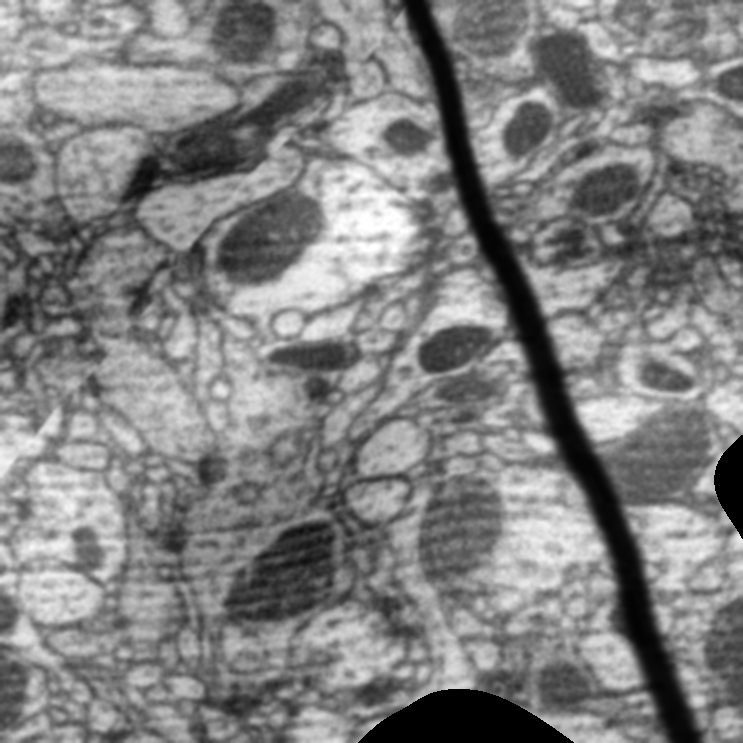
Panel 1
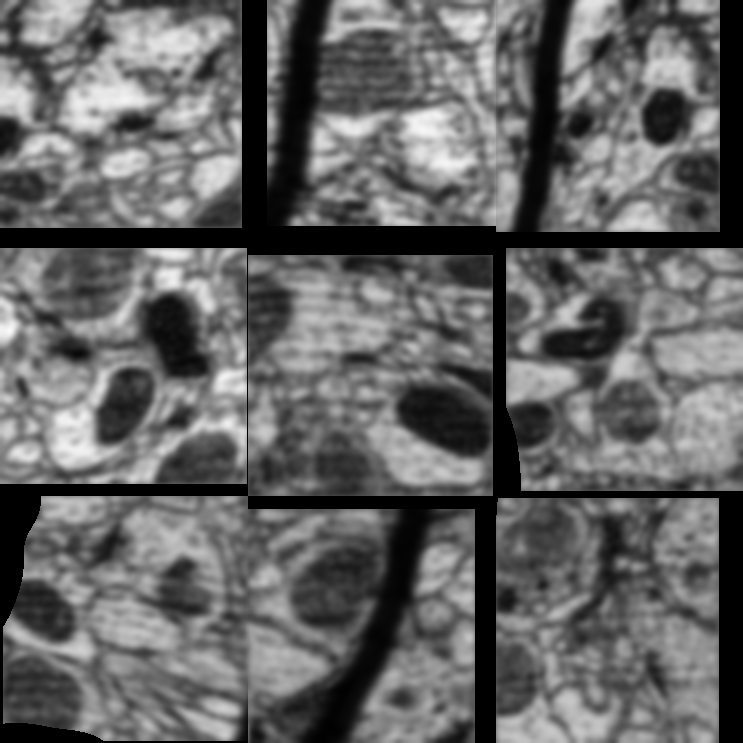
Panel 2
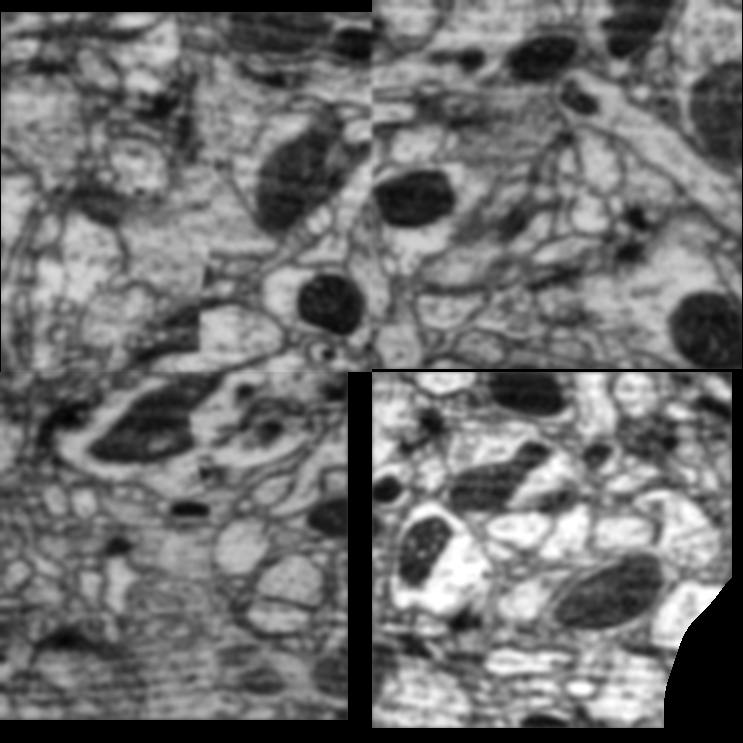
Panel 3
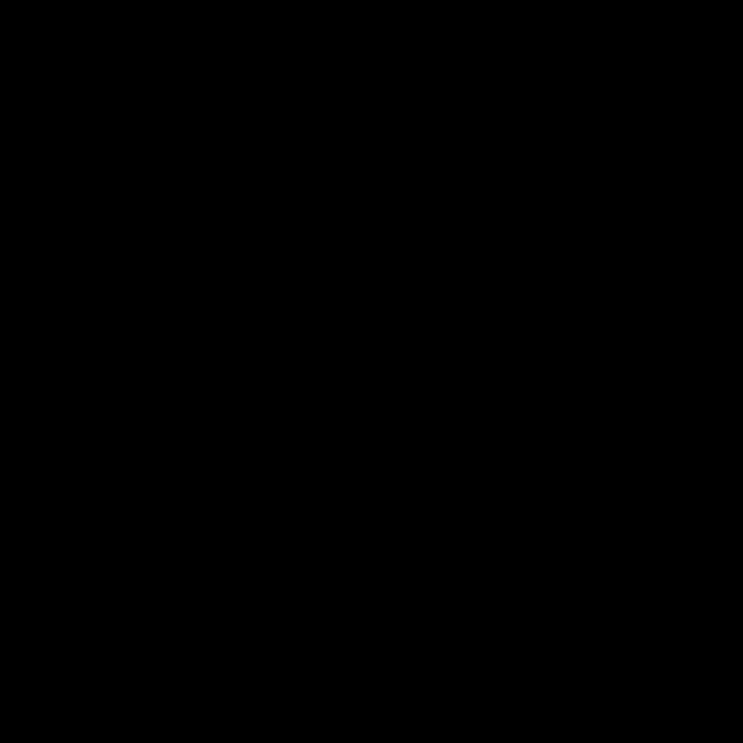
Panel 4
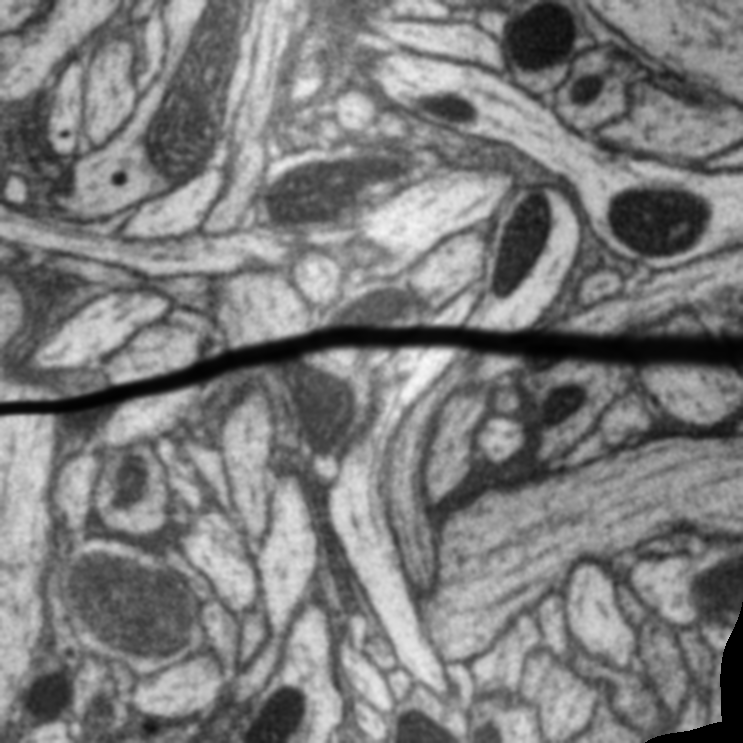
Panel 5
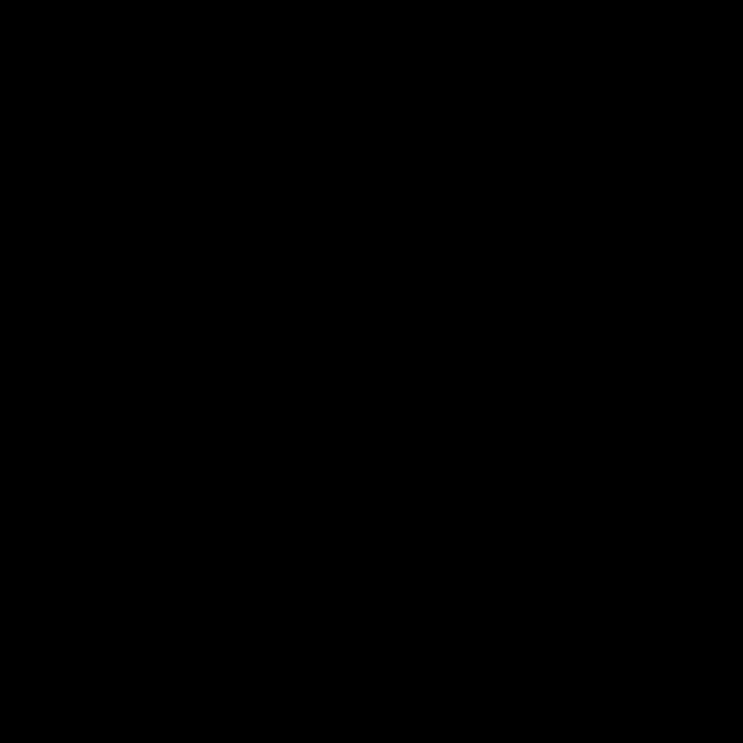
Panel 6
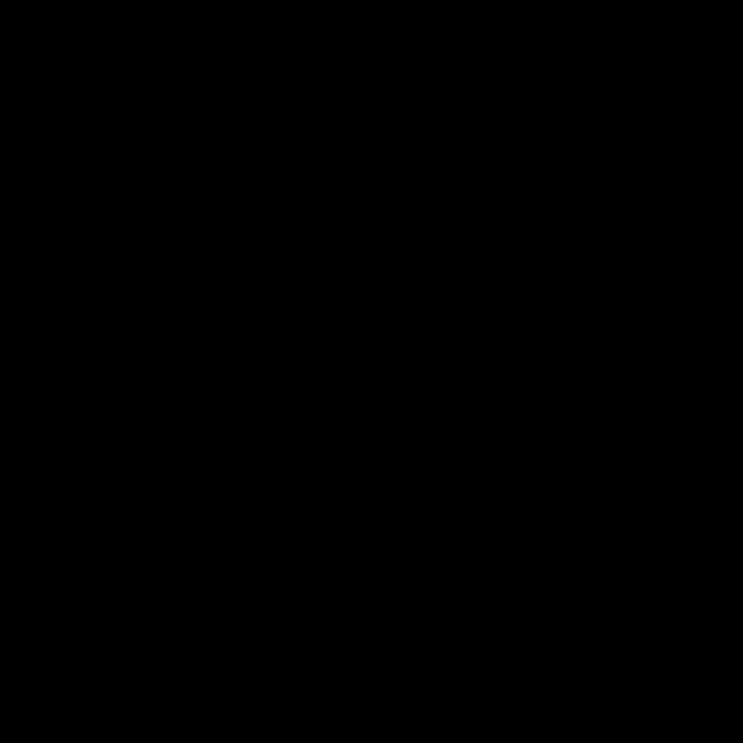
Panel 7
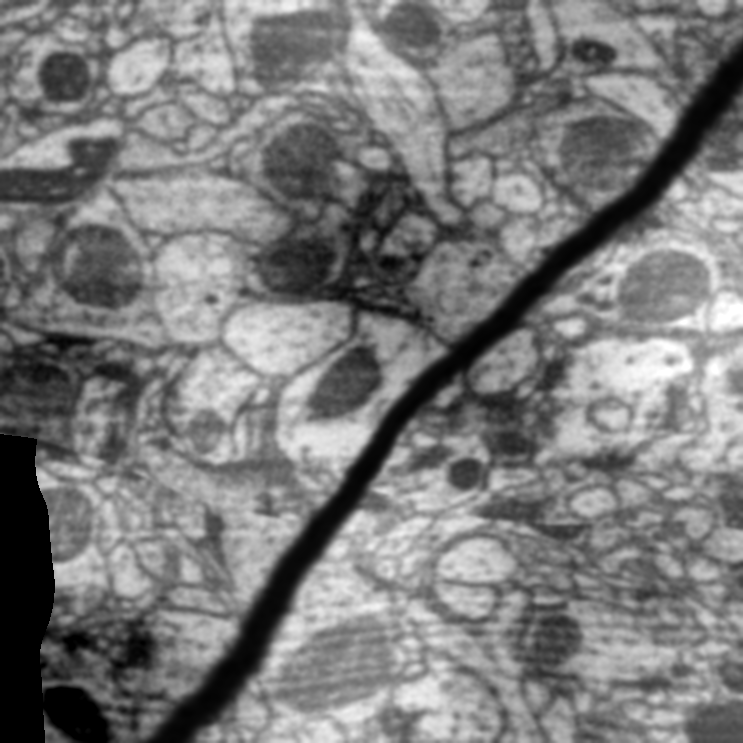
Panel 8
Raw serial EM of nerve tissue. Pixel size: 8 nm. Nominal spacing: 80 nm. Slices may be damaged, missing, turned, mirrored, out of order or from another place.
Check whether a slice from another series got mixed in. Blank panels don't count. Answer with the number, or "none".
5

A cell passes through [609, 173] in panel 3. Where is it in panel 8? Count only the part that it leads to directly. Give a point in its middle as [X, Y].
[643, 98]

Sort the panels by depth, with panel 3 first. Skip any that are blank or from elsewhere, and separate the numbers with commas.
3, 1, 2, 8

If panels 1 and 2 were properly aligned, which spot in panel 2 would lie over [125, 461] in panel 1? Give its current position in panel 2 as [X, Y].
[219, 503]

